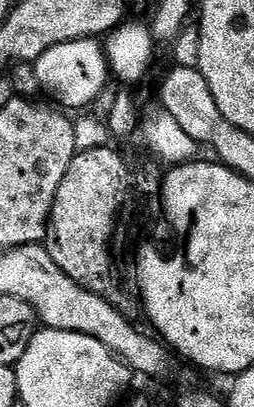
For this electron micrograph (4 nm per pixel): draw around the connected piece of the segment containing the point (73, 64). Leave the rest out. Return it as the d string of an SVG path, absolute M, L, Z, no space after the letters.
M93 37L51 47L39 56L33 63L33 68L38 76L41 91L52 96L55 99L53 101L66 110L90 105L101 94L107 80L110 80L103 43Z

